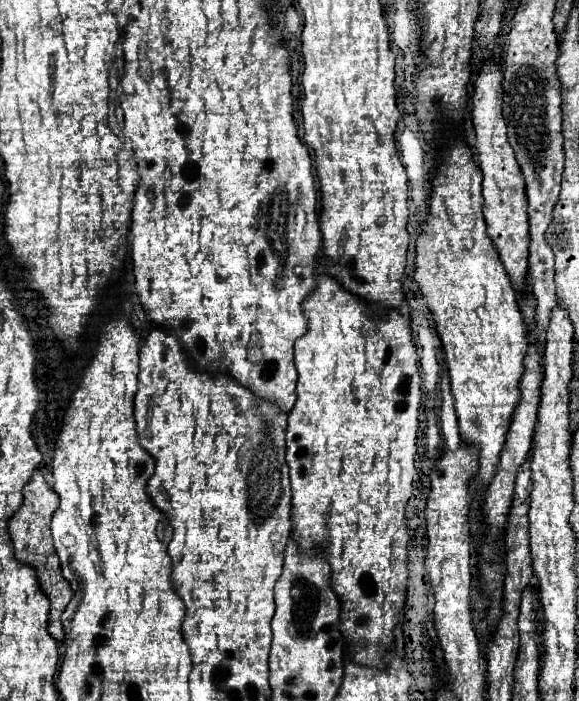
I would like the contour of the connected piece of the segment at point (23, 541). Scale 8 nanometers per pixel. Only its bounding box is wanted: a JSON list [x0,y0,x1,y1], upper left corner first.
[8,470,72,642]

